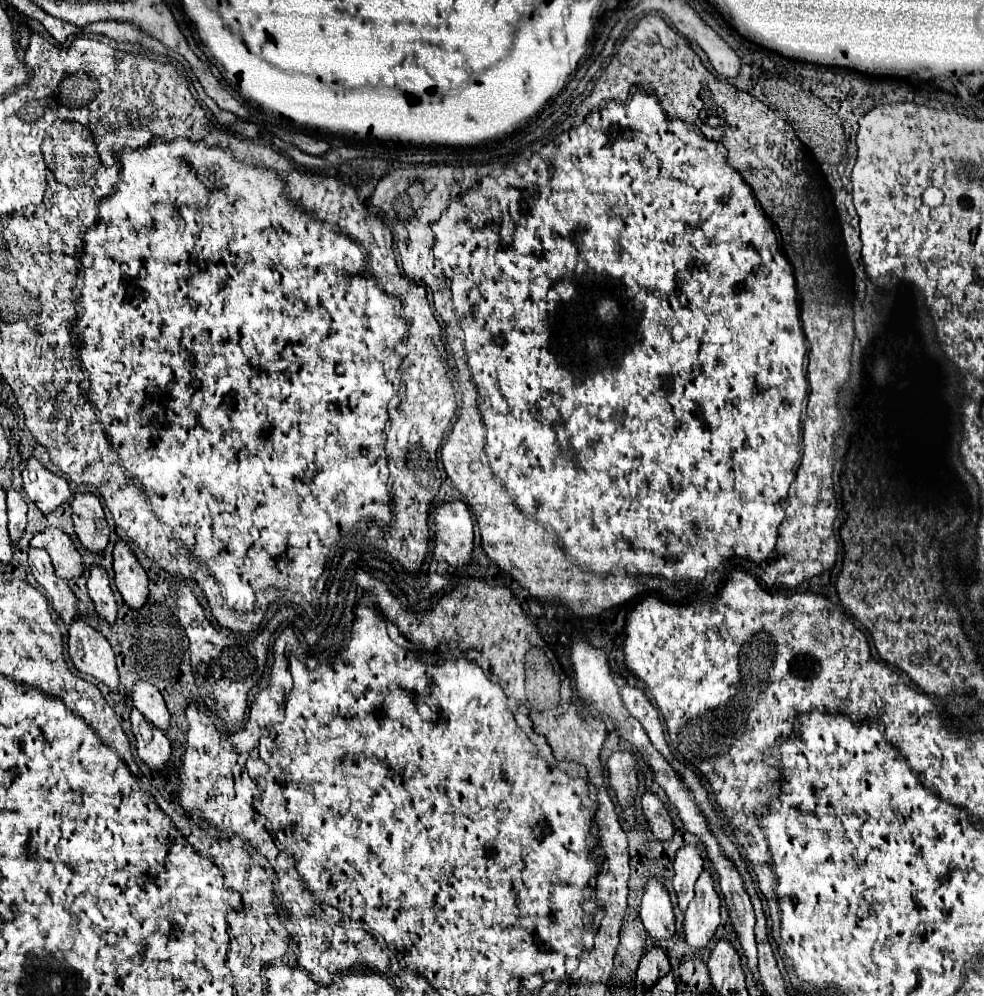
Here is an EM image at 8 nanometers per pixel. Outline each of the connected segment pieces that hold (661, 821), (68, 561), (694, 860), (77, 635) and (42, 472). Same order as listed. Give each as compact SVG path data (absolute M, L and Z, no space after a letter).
M648 790L642 796L642 808L644 808L644 814L646 814L652 834L658 840L670 840L674 836L674 822L672 822L668 808L662 804L662 800L654 792Z
M46 528L38 534L34 534L30 546L44 548L52 558L56 576L60 576L64 580L78 578L84 572L80 554L76 552L70 536L66 532L62 532L60 528Z
M686 844L676 852L676 860L674 860L676 874L674 874L672 886L678 894L680 910L686 910L690 900L694 898L694 882L698 880L702 870L704 870L704 858L698 846Z
M74 620L68 628L68 654L74 666L98 682L106 684L110 690L118 686L118 672L114 662L114 650L110 642L84 620Z
M30 458L26 468L22 470L24 492L26 496L46 514L56 510L62 502L72 496L68 480L48 472L38 460Z

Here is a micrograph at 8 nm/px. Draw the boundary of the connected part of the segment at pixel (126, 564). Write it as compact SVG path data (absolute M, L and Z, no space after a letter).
M118 540L114 546L114 582L130 608L140 608L146 602L148 576L124 540Z

